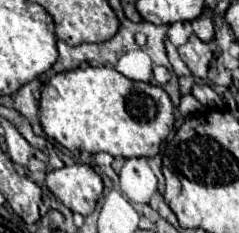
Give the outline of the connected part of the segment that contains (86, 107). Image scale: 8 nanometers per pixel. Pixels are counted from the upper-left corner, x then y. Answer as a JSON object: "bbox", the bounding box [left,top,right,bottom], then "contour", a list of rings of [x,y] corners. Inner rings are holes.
{"bbox":[40,66,174,158],"contour":[[[90,66],[86,70],[76,68],[76,70],[54,74],[44,84],[42,98],[40,98],[40,124],[46,136],[54,138],[58,144],[66,146],[68,150],[86,150],[90,154],[108,152],[112,156],[122,156],[122,158],[156,156],[162,140],[170,134],[174,126],[172,112],[174,112],[174,104],[164,88],[148,82],[134,82],[122,76],[112,66]]]}

